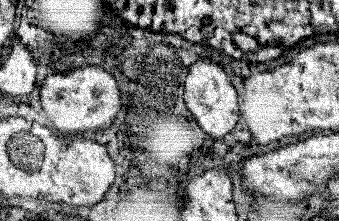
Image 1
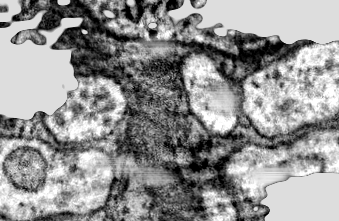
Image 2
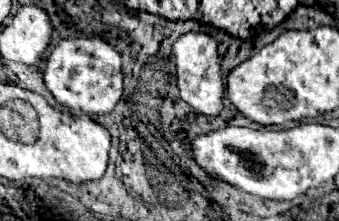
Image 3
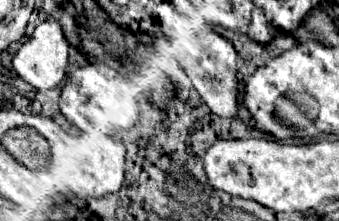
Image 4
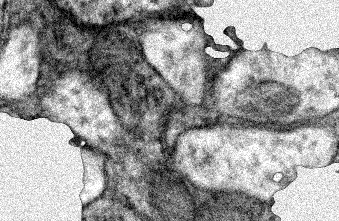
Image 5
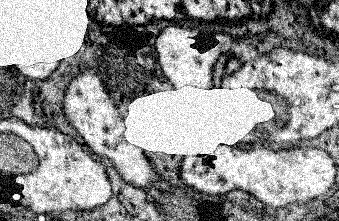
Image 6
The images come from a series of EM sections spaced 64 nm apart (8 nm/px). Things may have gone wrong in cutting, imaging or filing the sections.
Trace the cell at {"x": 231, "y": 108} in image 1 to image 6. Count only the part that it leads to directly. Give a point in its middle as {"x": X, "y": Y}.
{"x": 187, "y": 58}

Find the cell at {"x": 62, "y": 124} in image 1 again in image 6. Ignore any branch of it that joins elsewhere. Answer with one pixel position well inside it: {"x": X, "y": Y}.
{"x": 86, "y": 104}

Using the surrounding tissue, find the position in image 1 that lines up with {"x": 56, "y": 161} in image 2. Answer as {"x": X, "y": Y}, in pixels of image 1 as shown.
{"x": 56, "y": 148}

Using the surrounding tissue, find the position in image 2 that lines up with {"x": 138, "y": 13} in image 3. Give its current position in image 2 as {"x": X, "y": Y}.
{"x": 123, "y": 43}

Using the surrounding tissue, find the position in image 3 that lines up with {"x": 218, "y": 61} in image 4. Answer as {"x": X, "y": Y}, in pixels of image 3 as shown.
{"x": 200, "y": 54}

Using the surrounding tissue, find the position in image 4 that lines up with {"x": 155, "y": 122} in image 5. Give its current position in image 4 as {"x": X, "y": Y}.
{"x": 181, "y": 123}

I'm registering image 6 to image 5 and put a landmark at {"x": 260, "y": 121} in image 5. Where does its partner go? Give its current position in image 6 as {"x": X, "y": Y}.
{"x": 264, "y": 136}

